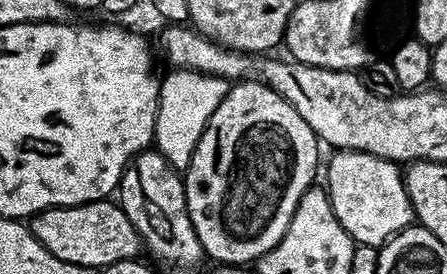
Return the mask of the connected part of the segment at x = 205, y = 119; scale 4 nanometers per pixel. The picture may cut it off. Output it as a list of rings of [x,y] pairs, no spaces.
[[[188,68],[172,70],[160,83],[160,109],[156,115],[155,151],[162,153],[177,170],[187,168],[214,110],[228,97],[229,81],[206,72],[191,72]]]

